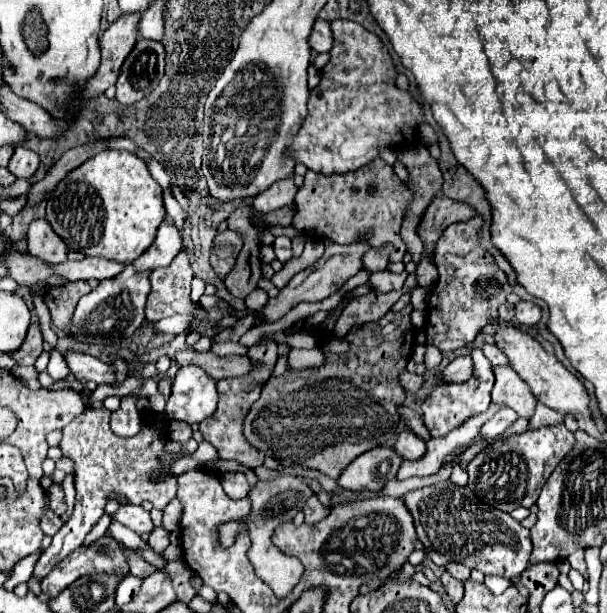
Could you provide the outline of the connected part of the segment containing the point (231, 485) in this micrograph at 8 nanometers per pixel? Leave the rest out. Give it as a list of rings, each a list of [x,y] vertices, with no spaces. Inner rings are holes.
[[[228,472],[220,476],[220,482],[224,486],[224,492],[230,498],[244,498],[250,490],[250,484],[242,472]]]

